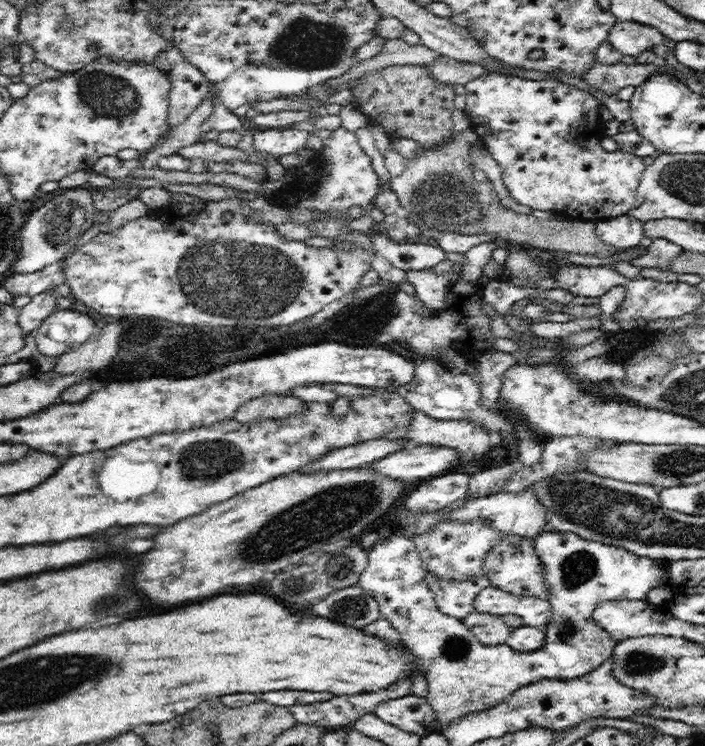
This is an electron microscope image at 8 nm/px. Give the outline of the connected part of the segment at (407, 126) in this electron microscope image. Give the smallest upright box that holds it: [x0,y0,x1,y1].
[352,65,454,146]

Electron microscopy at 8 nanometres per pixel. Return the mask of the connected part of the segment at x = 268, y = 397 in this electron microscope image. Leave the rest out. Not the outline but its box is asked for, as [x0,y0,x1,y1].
[235,394,301,422]

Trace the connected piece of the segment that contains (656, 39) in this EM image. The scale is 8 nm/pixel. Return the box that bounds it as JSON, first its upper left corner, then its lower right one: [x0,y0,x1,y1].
[607,20,663,57]

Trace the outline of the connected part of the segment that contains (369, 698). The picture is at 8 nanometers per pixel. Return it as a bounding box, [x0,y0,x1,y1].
[288,682,410,730]

